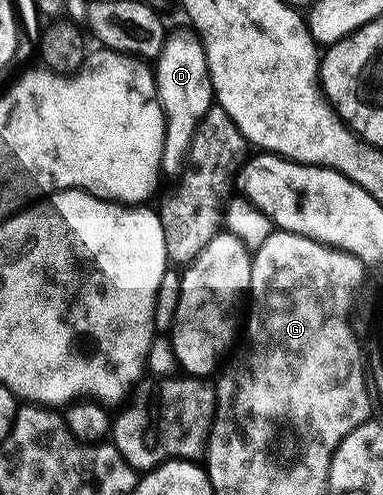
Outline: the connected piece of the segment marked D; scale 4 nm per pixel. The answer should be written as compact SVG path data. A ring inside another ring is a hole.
M191 28L168 33L158 58L153 62L155 75L155 96L163 109L165 120L165 140L163 141L164 175L178 175L185 164L187 149L195 135L197 124L205 112L213 105L211 77L207 71L207 57L203 39Z

